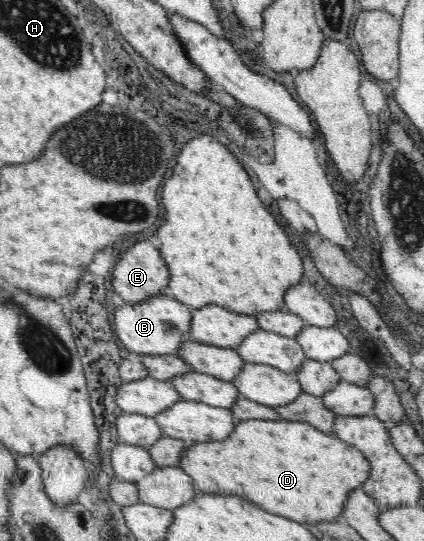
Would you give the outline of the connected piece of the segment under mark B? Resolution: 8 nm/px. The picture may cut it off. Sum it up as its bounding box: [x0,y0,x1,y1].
[114,293,191,357]

